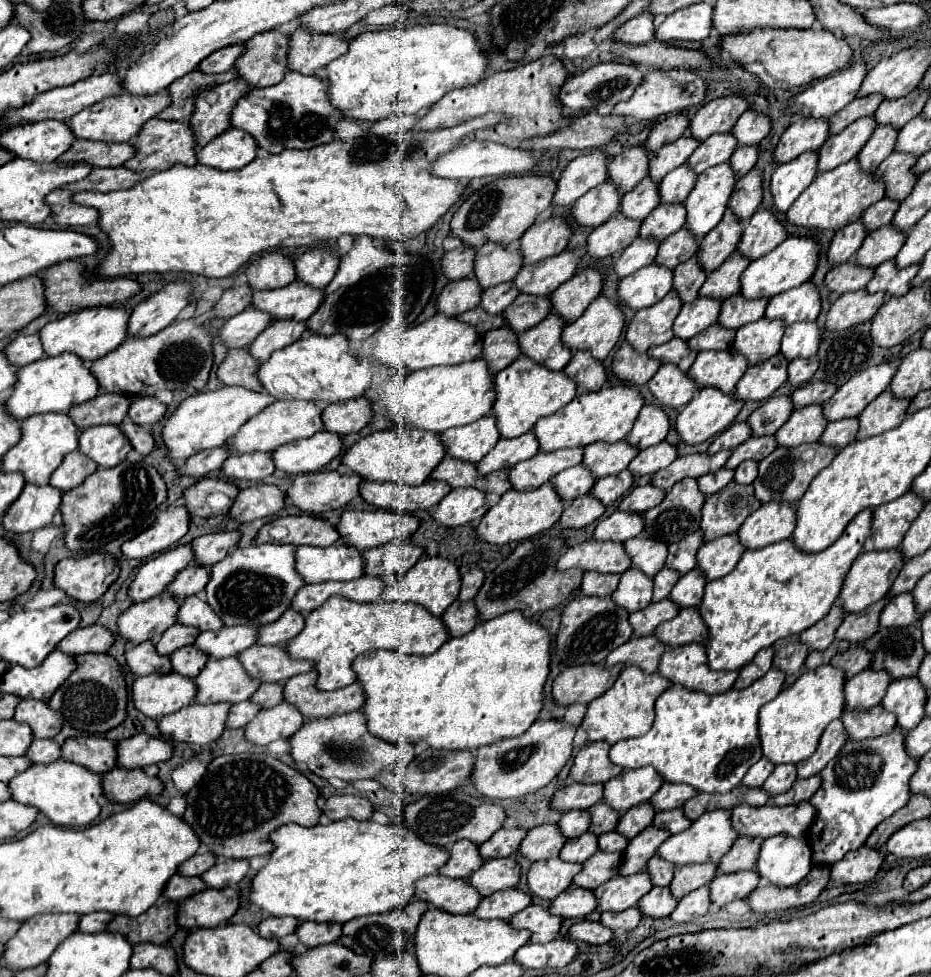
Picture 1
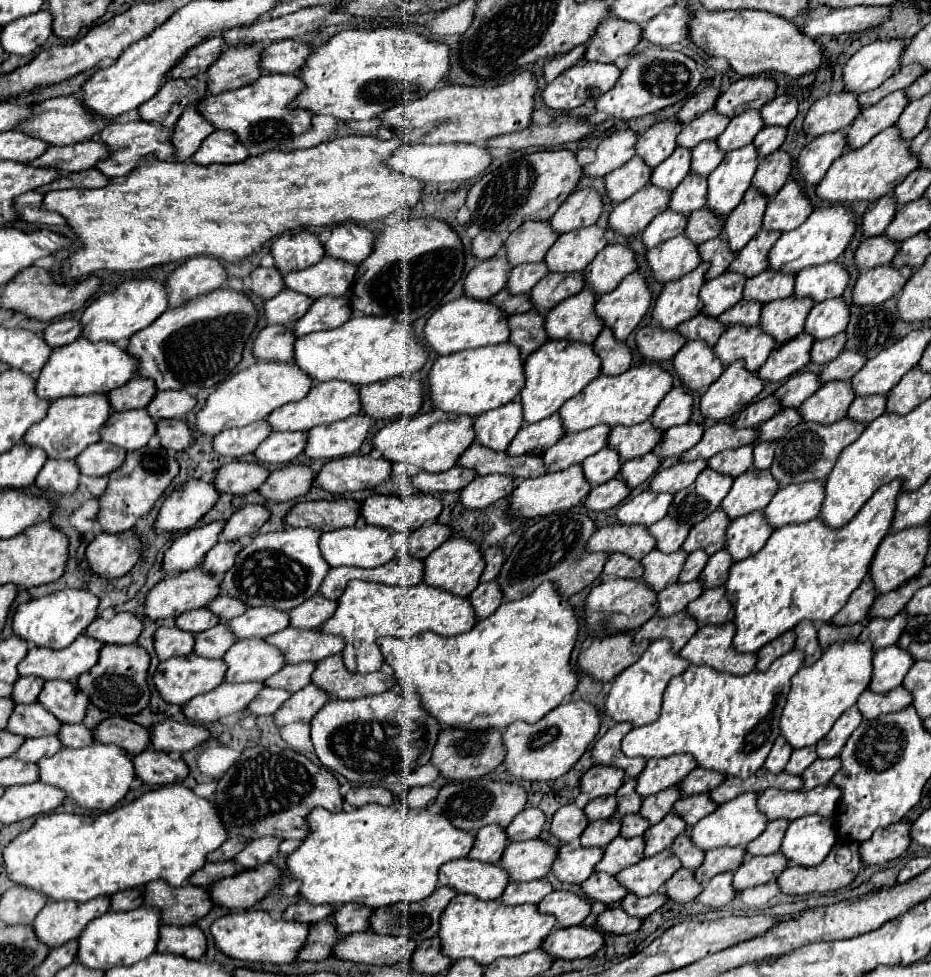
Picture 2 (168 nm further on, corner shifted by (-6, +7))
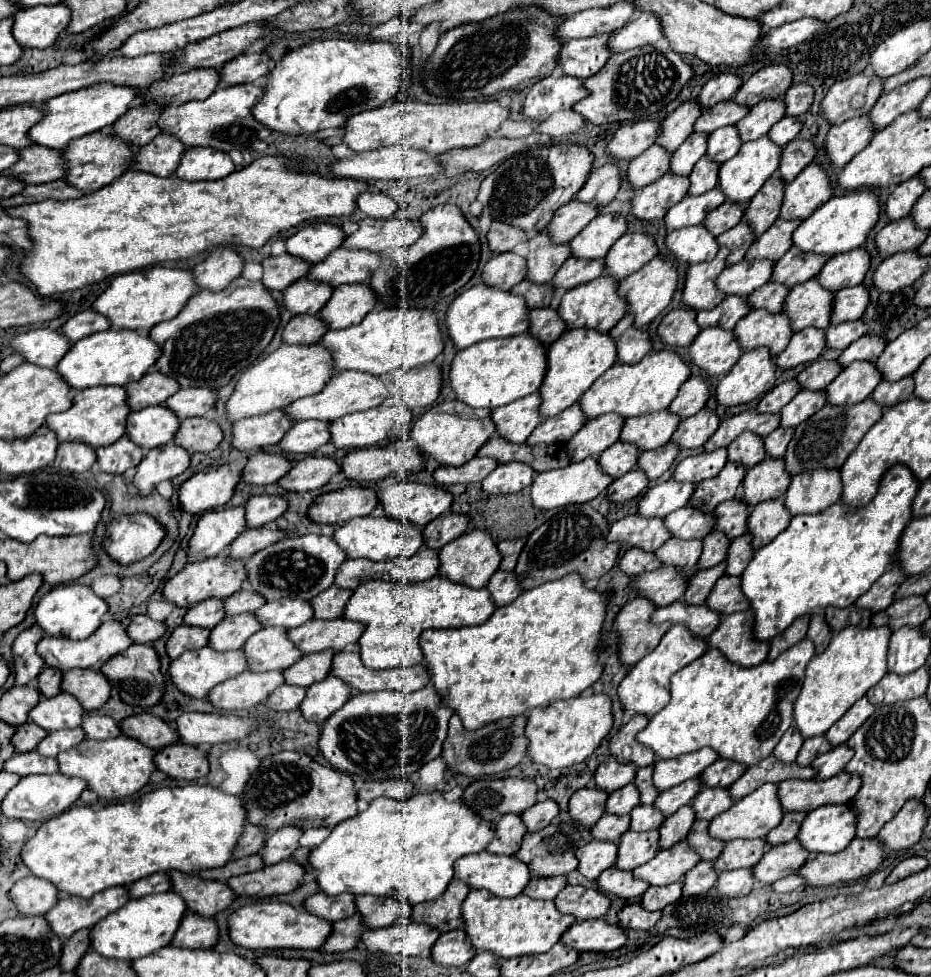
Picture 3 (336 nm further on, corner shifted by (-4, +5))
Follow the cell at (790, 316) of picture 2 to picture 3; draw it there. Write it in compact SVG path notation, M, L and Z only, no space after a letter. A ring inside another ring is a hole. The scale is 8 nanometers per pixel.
M817 277L793 287L785 303L785 311L791 317L793 331L801 331L805 327L829 327L831 309L833 293L829 289L823 289L817 283Z

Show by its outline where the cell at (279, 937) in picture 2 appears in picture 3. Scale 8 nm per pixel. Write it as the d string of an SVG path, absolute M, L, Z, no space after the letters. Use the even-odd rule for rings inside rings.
M251 901L229 917L229 935L233 943L253 951L257 949L319 949L325 943L325 939L331 935L331 931L333 931L333 921L327 921L309 913L305 911L305 907L293 907L281 901Z

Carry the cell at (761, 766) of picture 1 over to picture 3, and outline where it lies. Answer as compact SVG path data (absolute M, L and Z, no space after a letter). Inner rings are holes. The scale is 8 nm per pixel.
M791 725L791 727L785 731L785 735L781 737L781 741L777 743L773 755L775 755L777 759L781 759L783 763L793 763L795 757L797 757L797 753L799 753L799 749L801 749L801 745L803 745L803 741L805 741L805 739L801 739L801 733L797 731L797 727Z

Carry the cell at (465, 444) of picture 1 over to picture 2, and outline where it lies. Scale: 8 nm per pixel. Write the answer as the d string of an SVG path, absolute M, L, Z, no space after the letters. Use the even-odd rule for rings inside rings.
M515 399L503 407L481 413L473 419L475 441L489 449L505 451L515 433L521 429L521 425L523 425L521 403L519 399Z

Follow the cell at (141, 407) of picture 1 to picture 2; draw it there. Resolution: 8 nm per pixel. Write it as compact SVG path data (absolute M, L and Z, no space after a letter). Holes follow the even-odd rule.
M157 391L145 407L151 419L177 419L195 407L195 397L185 391Z

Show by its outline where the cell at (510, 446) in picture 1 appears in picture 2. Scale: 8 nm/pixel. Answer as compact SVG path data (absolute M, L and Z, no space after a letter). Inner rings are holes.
M555 413L555 417L547 417L547 421L537 421L535 425L523 425L511 445L507 447L507 453L511 455L523 455L523 453L535 453L543 455L551 445L555 445L563 437L561 419Z

